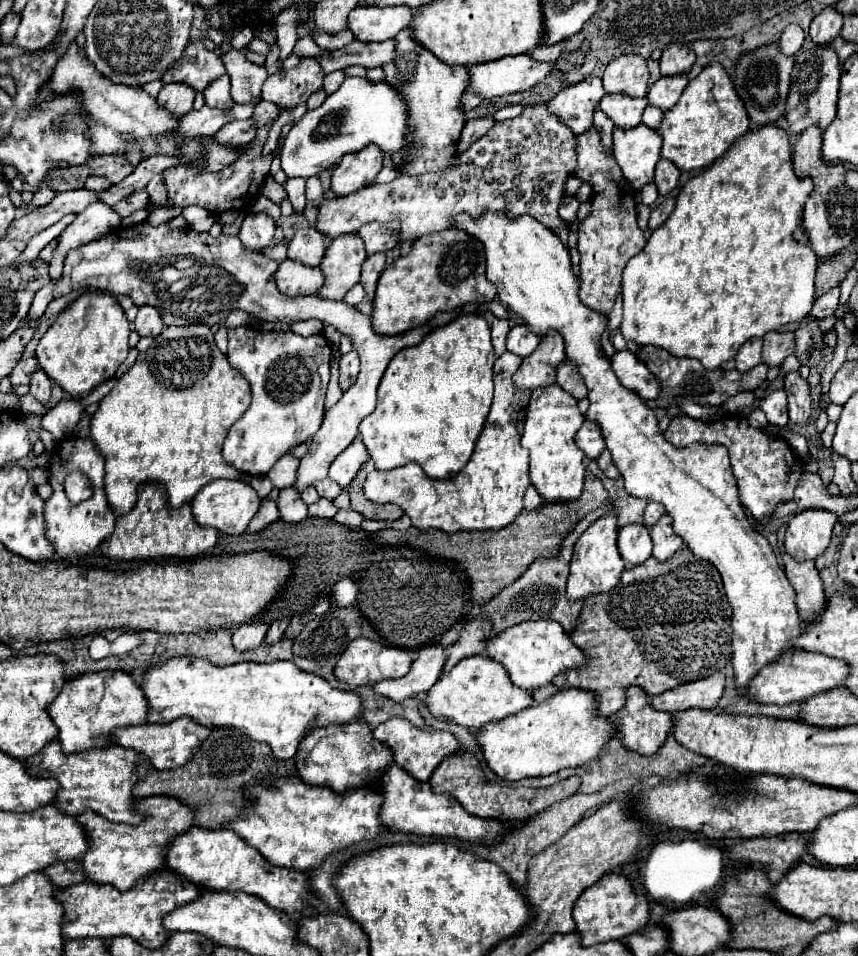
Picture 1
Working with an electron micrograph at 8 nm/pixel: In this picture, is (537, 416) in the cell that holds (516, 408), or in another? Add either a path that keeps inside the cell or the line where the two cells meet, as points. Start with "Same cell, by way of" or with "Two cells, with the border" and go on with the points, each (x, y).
Two cells, with the border (531, 392), (531, 399), (527, 406), (527, 415), (525, 416), (525, 429), (521, 438), (522, 447), (525, 447), (527, 452), (529, 452), (531, 486)

